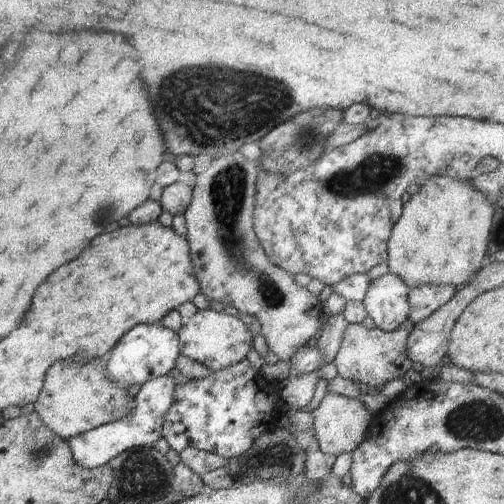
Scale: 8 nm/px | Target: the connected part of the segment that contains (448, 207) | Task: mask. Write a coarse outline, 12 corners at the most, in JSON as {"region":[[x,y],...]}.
{"region":[[430,176],[403,204],[389,272],[470,283],[488,257],[493,199]]}

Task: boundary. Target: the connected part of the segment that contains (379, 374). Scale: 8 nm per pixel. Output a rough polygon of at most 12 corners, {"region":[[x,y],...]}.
{"region":[[410,319],[392,332],[348,324],[338,376],[375,387],[413,364]]}

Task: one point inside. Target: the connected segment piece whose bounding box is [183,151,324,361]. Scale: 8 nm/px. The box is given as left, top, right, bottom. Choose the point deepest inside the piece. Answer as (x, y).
(229, 263)

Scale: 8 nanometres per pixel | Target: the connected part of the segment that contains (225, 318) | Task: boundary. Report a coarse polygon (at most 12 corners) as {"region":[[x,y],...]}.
{"region":[[198,310],[180,354],[212,372],[242,362],[253,336],[226,311]]}

